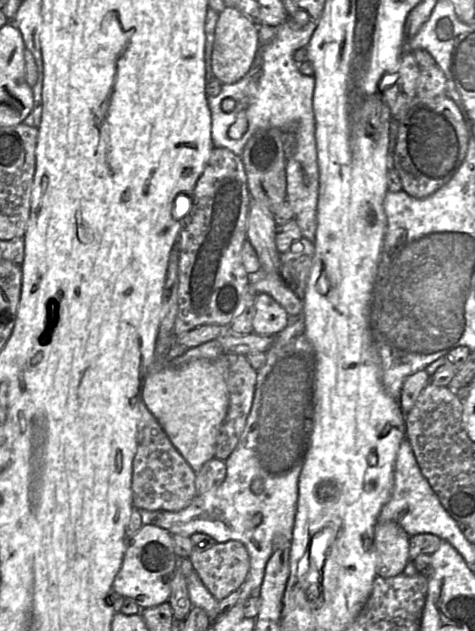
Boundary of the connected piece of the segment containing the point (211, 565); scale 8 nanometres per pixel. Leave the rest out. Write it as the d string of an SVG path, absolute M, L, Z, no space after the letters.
M234 540L215 543L205 550L193 549L188 559L218 602L242 587L250 567L245 546Z

